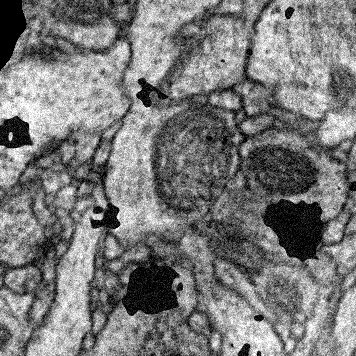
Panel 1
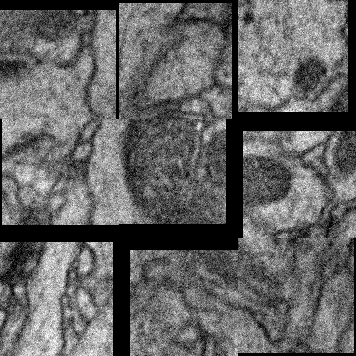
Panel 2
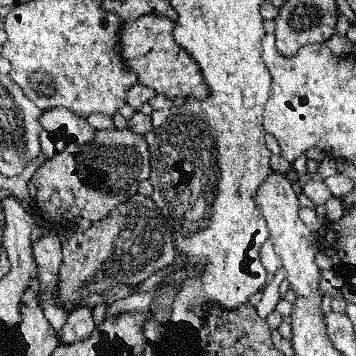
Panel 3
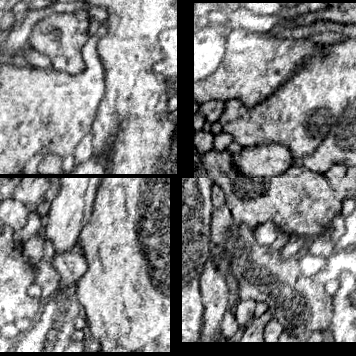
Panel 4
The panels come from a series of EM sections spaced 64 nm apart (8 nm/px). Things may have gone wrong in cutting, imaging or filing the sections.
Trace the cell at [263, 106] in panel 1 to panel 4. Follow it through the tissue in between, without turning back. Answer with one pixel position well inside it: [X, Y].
[212, 111]

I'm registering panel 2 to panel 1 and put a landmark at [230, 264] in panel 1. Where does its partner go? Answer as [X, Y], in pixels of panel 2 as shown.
[218, 275]

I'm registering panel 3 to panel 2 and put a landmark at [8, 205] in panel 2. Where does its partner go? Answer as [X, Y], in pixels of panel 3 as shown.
[353, 217]

